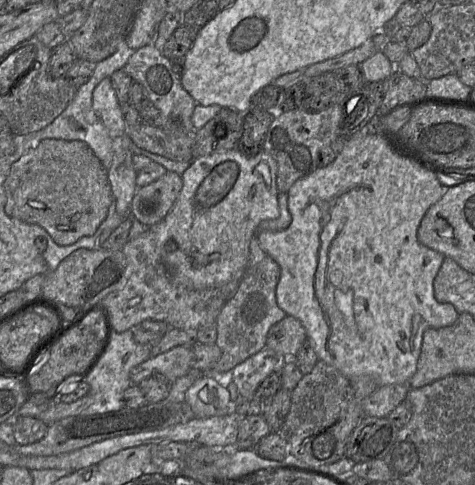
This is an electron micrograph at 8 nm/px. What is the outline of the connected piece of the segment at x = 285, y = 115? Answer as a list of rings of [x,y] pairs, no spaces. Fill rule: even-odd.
[[[331,104],[326,109],[308,113],[300,109],[281,112],[270,124],[262,149],[269,153],[277,164],[276,183],[278,192],[288,193],[299,179],[308,176],[318,168],[319,153],[339,134],[343,121],[343,107]]]

